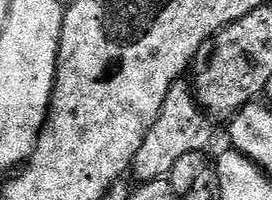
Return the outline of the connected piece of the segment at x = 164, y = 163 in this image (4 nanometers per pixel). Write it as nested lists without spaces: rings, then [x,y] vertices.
[[[186,81],[175,83],[175,89],[167,97],[163,111],[153,124],[153,128],[145,136],[139,154],[133,163],[133,174],[139,177],[140,183],[166,179],[171,173],[171,167],[177,164],[181,156],[195,151],[206,151],[207,145],[215,138],[215,130],[211,127],[212,119],[208,117],[202,106],[199,105],[196,95],[187,91]]]

